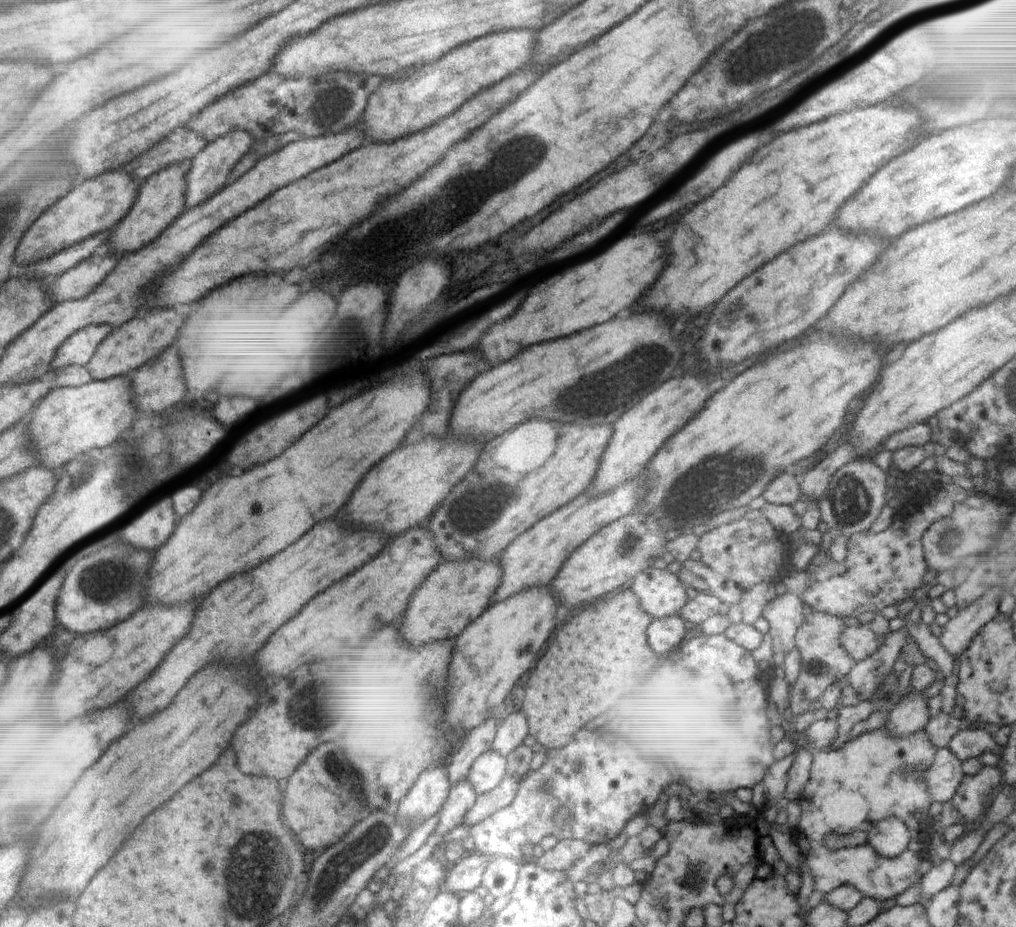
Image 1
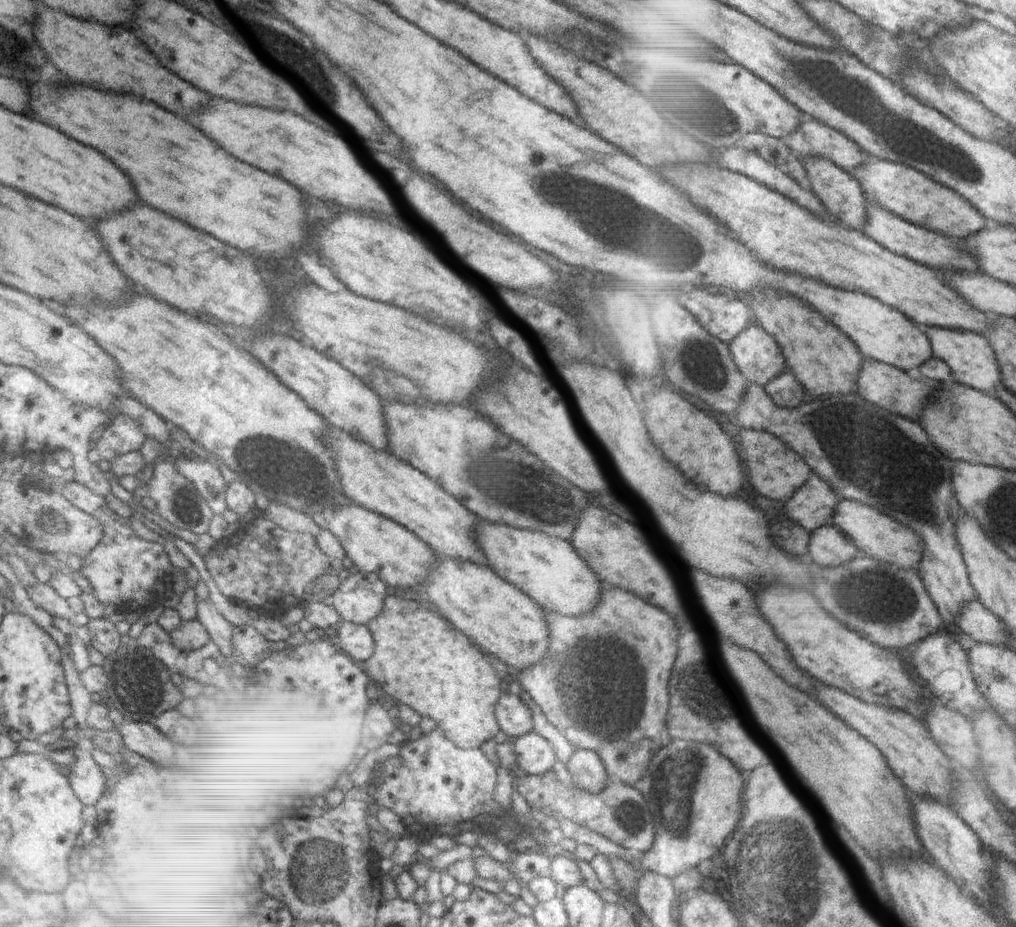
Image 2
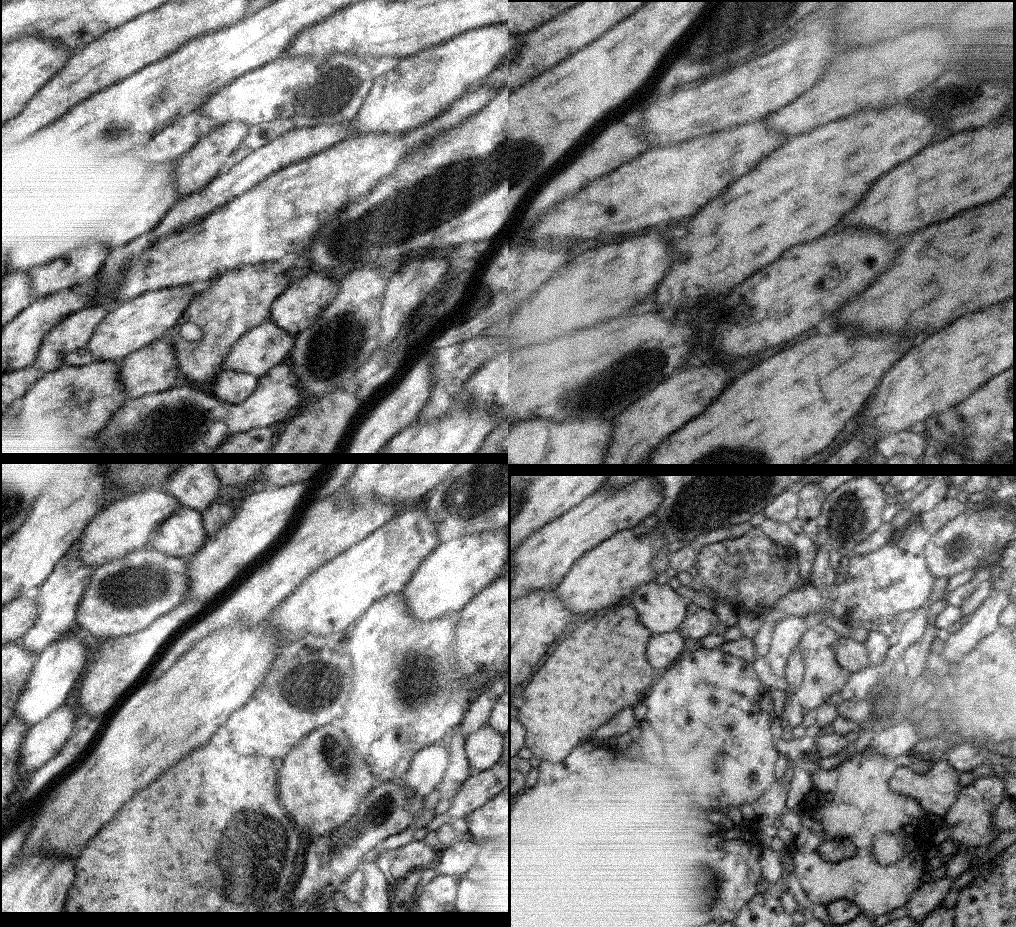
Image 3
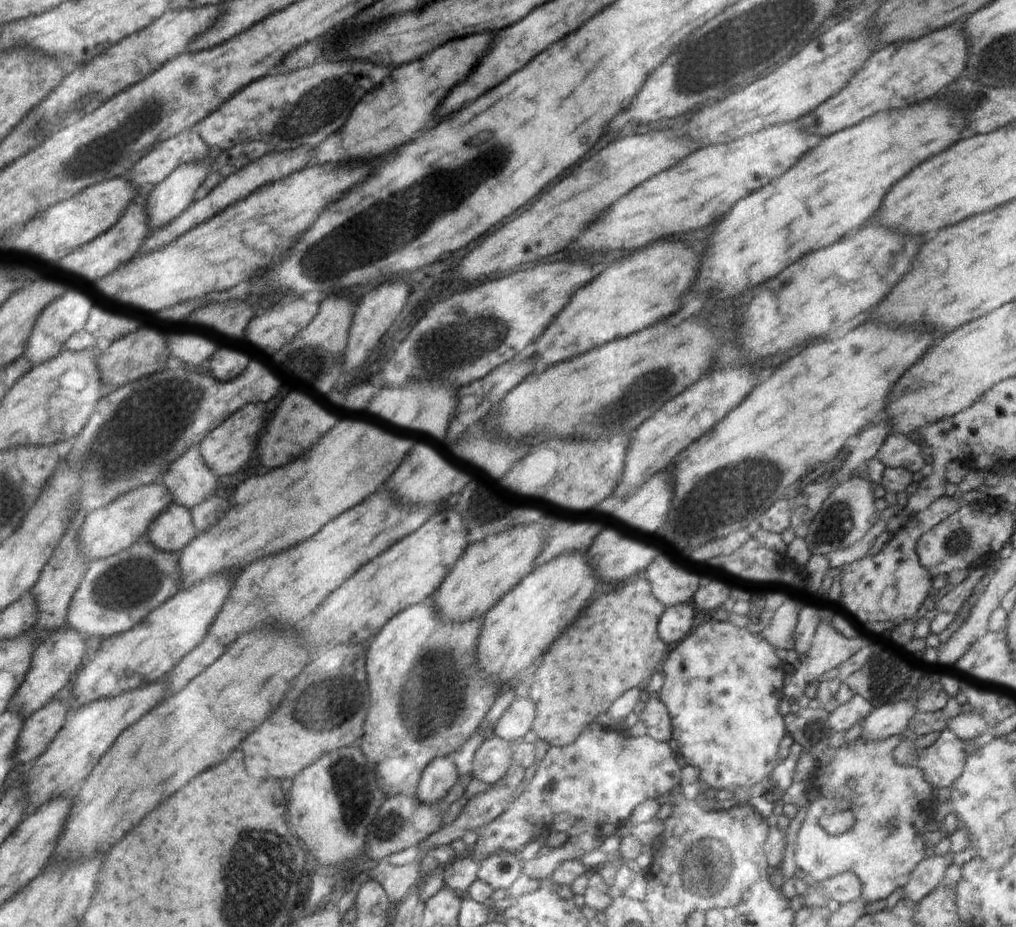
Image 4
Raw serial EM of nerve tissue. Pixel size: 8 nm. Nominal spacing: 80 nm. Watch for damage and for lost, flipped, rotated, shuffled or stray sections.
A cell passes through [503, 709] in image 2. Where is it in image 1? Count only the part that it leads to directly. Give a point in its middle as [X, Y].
[511, 732]

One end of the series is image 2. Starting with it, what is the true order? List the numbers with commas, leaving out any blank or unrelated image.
2, 4, 3, 1

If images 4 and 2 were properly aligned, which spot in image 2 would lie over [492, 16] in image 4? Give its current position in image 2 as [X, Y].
[512, 18]

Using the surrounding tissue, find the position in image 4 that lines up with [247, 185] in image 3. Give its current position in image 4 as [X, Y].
[229, 207]

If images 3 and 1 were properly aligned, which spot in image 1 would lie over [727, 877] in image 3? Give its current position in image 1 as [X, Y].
[726, 864]

